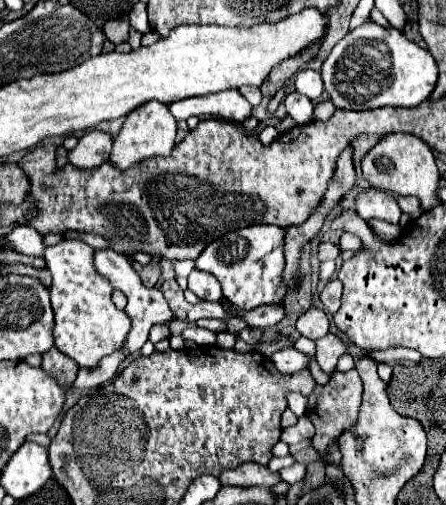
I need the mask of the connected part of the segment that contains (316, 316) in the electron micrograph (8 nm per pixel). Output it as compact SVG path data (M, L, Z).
M309 308L303 316L297 320L297 330L301 336L307 336L311 340L319 340L329 332L329 318L319 308Z

